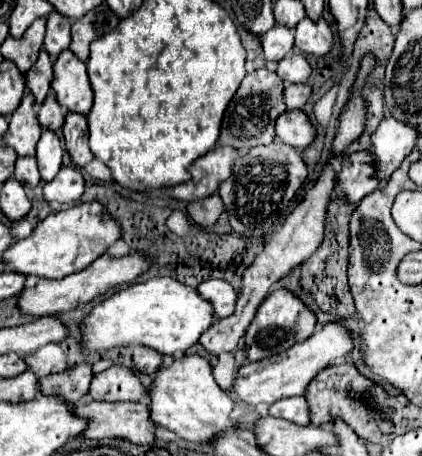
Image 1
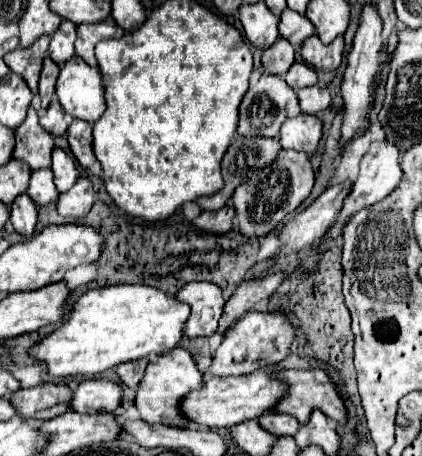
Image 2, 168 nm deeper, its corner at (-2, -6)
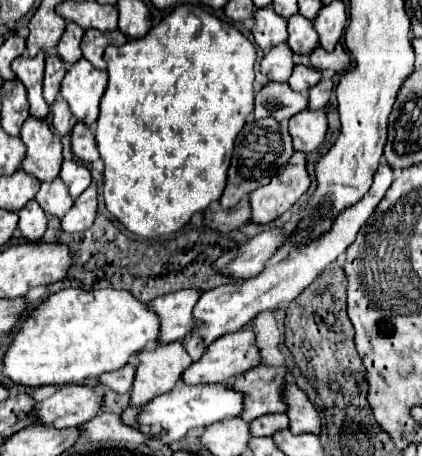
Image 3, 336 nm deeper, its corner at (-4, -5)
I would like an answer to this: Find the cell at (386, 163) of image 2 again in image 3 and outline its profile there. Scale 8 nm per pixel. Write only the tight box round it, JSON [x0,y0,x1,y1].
[190,161,394,345]

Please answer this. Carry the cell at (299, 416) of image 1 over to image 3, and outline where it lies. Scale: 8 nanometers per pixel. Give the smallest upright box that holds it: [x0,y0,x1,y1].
[250,413,288,437]

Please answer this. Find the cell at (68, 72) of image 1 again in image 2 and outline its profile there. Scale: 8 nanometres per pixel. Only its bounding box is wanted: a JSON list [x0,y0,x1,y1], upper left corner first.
[56,56,106,122]

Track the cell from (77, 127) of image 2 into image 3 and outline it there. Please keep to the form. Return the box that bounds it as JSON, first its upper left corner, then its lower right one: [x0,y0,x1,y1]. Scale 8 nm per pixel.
[72,123,100,163]

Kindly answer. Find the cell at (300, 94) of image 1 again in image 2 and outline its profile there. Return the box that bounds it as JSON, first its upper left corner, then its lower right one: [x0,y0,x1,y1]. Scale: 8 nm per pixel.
[296,86,330,114]

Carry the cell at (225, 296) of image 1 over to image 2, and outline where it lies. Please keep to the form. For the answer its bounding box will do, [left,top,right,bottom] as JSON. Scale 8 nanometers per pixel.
[176,282,226,338]

